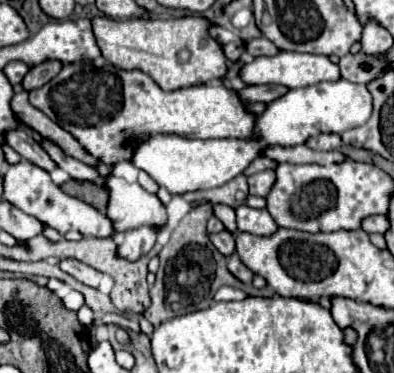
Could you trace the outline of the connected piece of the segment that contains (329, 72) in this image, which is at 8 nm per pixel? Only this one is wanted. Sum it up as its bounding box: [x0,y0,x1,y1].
[239,52,339,88]

